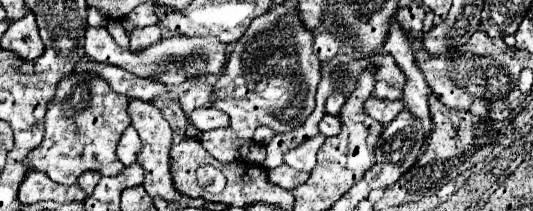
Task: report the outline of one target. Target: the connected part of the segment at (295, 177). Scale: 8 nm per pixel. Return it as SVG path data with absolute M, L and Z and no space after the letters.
M282 164L282 166L270 170L270 182L278 184L278 186L282 186L286 190L294 190L296 186L300 186L306 180L308 180L306 172L296 172L288 164Z

